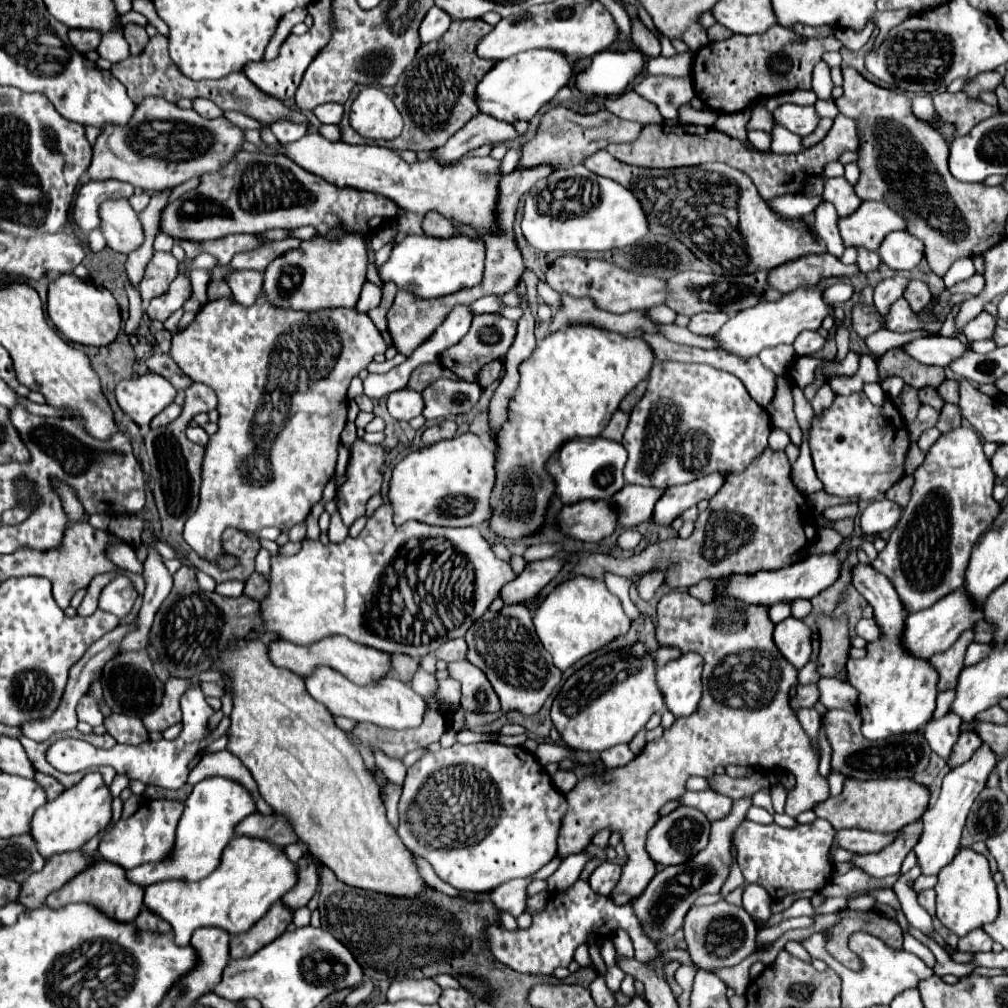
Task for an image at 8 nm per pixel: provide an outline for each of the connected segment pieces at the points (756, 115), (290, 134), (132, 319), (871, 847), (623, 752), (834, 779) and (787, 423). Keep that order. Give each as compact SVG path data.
M755 107L751 111L751 119L747 123L747 131L753 131L753 129L763 129L767 133L771 133L771 127L773 127L773 117L771 113L765 109L765 107Z
M277 121L271 125L271 131L281 143L293 143L307 133L307 127L291 123L291 121Z
M125 281L125 291L129 295L129 321L127 321L127 335L133 335L137 329L139 329L139 323L141 323L141 317L143 317L143 309L141 309L141 297L139 297L139 291L129 283Z
M847 829L837 831L835 839L839 841L839 847L855 851L855 853L879 853L887 845L891 845L899 833L873 833L863 829Z
M617 745L607 749L605 753L601 753L601 761L605 763L605 767L621 767L627 765L635 755L629 751L627 745Z
M831 771L829 777L827 777L827 781L829 781L829 793L831 793L831 797L837 797L841 793L845 777L839 771Z
M779 377L779 393L775 395L775 401L771 401L771 405L767 407L767 413L773 427L783 429L791 437L791 443L795 443L797 447L803 443L803 433L793 413L793 397L783 377Z

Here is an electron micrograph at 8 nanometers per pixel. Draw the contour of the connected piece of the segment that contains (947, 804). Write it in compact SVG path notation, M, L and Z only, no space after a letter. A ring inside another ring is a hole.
M983 743L969 761L965 761L963 765L951 769L945 779L943 779L943 787L941 787L941 795L937 799L937 803L933 807L929 807L925 811L925 815L921 817L923 823L923 833L919 843L913 847L919 867L921 867L921 875L939 875L939 871L953 861L953 857L959 851L959 841L961 841L961 829L963 829L963 821L973 805L973 801L977 799L977 795L985 789L987 785L987 777L993 771L997 763L995 753L991 751L991 747L987 747L987 743Z

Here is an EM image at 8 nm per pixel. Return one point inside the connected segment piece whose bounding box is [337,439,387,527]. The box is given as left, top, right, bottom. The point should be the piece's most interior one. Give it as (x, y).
(362, 479)

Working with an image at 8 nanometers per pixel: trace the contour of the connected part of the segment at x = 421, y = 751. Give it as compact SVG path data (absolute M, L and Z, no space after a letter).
M419 747L419 749L413 749L413 751L407 751L401 761L408 768L418 761L422 756L429 752L428 747Z

